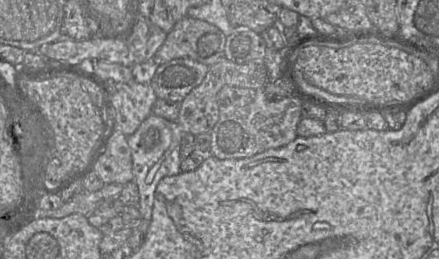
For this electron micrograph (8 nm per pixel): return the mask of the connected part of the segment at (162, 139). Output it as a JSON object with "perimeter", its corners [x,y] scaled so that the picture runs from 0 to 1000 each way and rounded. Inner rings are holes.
{"perimeter":[[[344,440],[314,490],[314,498],[289,529],[301,598],[301,653],[305,703],[317,749],[317,815],[321,842],[344,853],[353,734],[360,707],[378,680],[412,668],[415,602],[410,591],[417,502],[405,471],[385,467],[376,456]]]}

